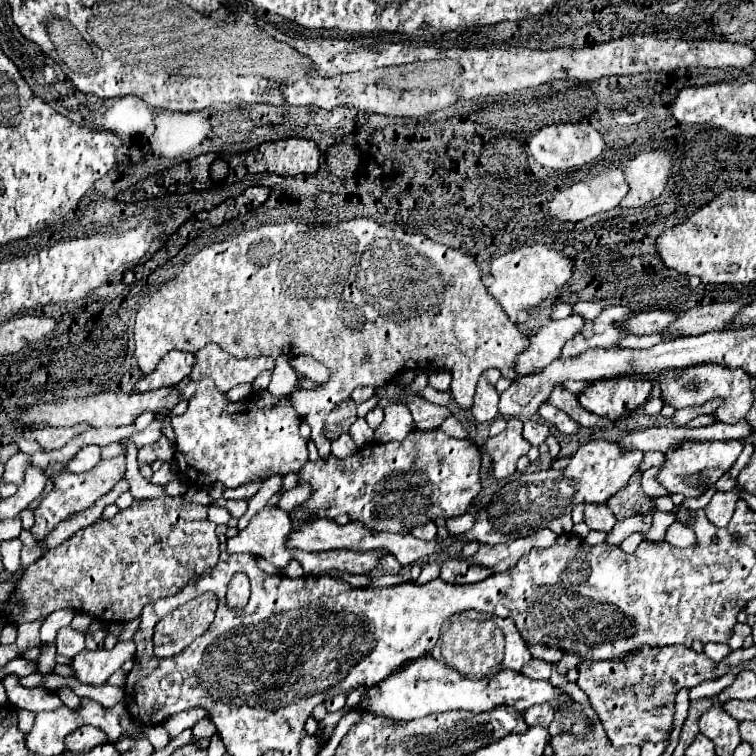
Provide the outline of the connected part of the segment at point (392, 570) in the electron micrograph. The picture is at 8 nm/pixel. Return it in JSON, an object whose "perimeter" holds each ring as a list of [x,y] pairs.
{"perimeter":[[[386,554],[384,558],[382,558],[382,570],[386,572],[386,574],[400,574],[400,570],[402,570],[402,564],[392,556],[392,554]]]}

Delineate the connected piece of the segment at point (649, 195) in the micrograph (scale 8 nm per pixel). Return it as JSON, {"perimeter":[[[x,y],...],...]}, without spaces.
{"perimeter":[[[662,150],[638,154],[626,168],[624,176],[630,186],[628,194],[620,202],[621,208],[644,206],[658,198],[666,186],[668,174],[672,168],[670,154]]]}

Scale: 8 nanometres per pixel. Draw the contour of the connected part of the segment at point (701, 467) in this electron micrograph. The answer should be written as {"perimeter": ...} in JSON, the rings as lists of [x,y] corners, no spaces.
{"perimeter":[[[736,440],[684,442],[680,450],[666,454],[666,464],[660,468],[658,482],[662,482],[662,486],[668,492],[680,492],[688,498],[698,498],[698,496],[702,496],[702,492],[706,492],[710,486],[714,486],[718,482],[718,478],[722,478],[734,466],[742,448],[744,448],[744,444],[736,442]]]}

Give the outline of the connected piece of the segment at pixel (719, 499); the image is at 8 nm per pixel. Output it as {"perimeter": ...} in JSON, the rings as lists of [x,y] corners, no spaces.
{"perimeter":[[[718,492],[714,494],[714,498],[710,500],[710,504],[706,506],[706,516],[712,524],[716,524],[718,528],[728,526],[732,512],[734,512],[734,504],[736,504],[738,494],[736,492]]]}

